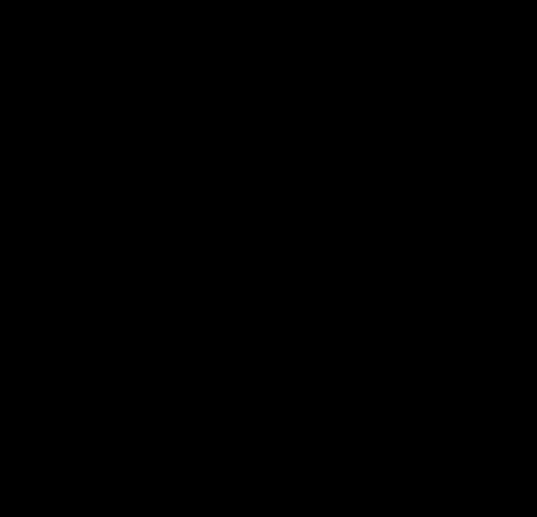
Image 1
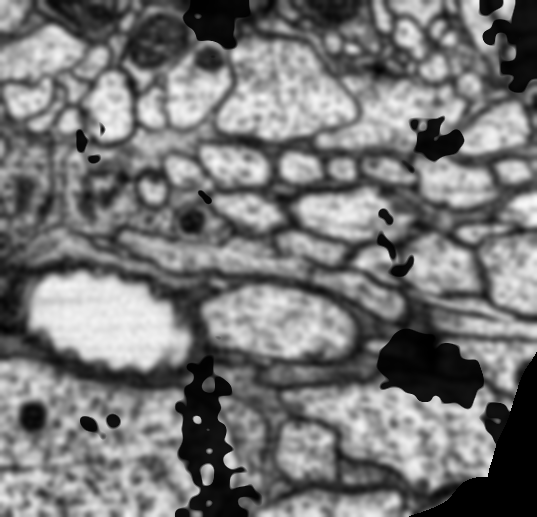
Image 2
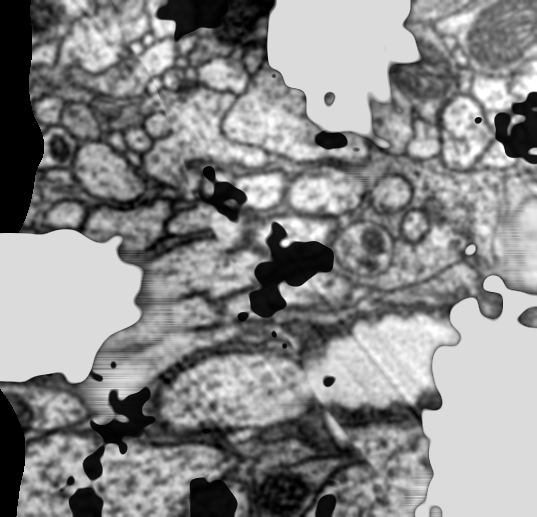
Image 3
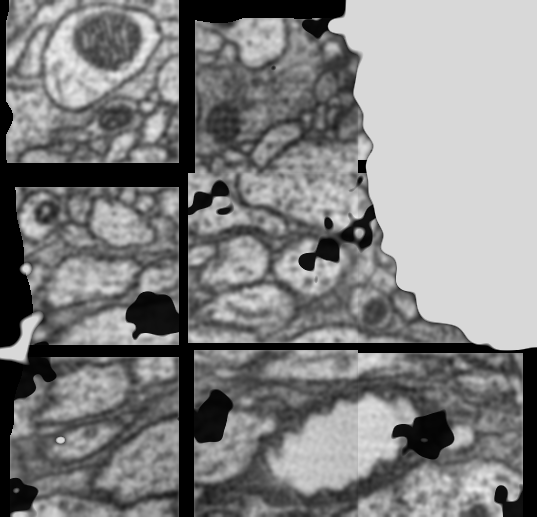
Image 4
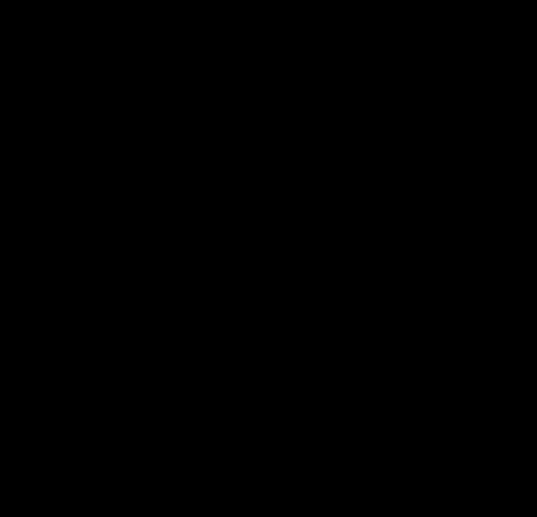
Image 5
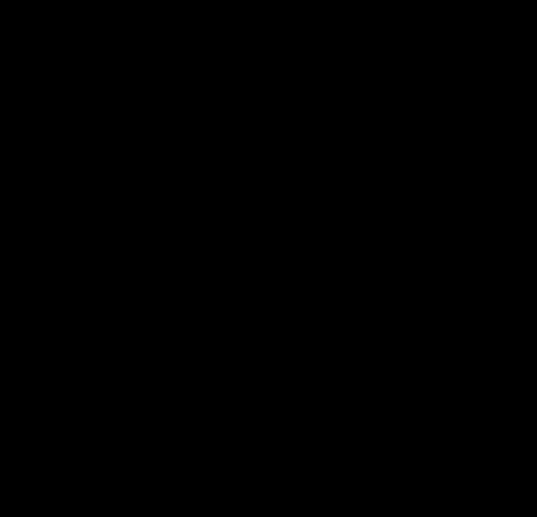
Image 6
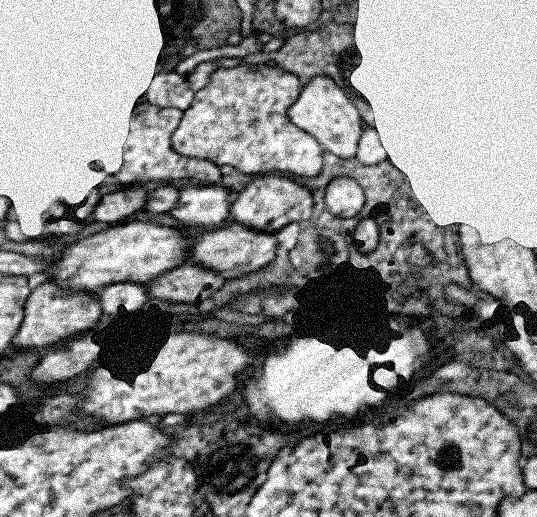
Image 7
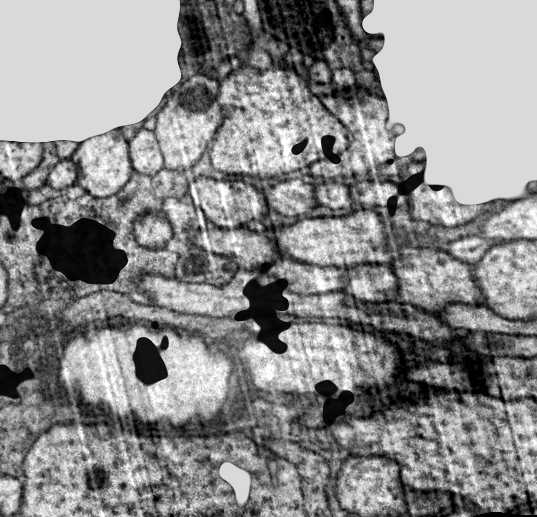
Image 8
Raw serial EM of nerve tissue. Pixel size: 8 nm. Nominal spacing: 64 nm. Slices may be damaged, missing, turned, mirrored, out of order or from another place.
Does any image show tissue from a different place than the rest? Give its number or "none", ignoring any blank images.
none

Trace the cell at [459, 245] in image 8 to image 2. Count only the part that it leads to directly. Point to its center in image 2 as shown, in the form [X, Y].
[471, 235]

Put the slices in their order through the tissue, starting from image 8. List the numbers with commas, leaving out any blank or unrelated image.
8, 2, 3, 7, 4

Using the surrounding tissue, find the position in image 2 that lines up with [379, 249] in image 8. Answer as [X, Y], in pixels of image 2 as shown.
[375, 224]

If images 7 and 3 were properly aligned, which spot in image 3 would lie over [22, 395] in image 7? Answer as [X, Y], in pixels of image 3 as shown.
[78, 407]

